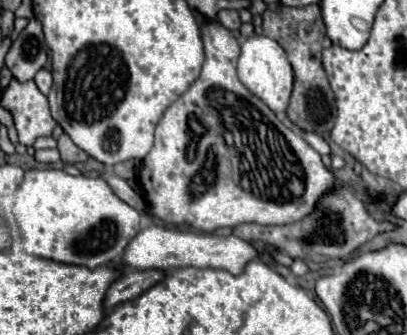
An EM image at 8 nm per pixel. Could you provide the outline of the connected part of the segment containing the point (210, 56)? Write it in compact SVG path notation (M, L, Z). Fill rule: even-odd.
M211 21L201 27L201 39L205 45L201 77L165 111L155 129L155 143L141 163L143 199L163 223L189 225L203 233L241 223L299 221L335 185L333 173L299 133L285 127L237 79L239 43L231 31Z

